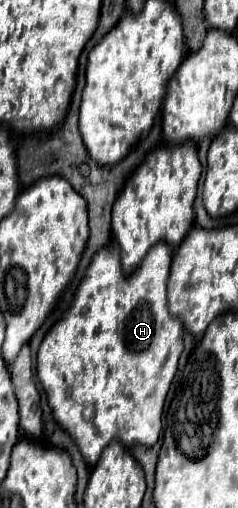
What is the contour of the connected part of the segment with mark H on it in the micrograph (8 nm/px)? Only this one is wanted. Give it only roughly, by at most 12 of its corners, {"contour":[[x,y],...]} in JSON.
{"contour":[[173,250],[97,252],[37,376],[95,466],[155,446],[183,352]]}

